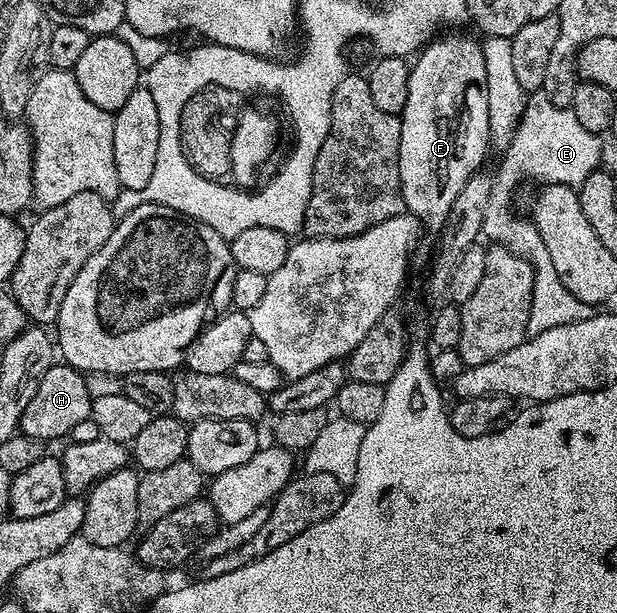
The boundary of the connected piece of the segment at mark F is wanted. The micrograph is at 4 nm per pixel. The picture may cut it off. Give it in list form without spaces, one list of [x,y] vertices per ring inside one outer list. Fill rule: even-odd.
[[[442,36],[424,44],[411,64],[409,98],[405,98],[401,113],[399,147],[399,165],[404,168],[399,175],[403,207],[410,215],[419,217],[426,227],[428,224],[435,230],[442,229],[465,182],[469,182],[472,174],[484,167],[483,159],[487,156],[491,138],[489,94],[482,45],[471,36]]]

